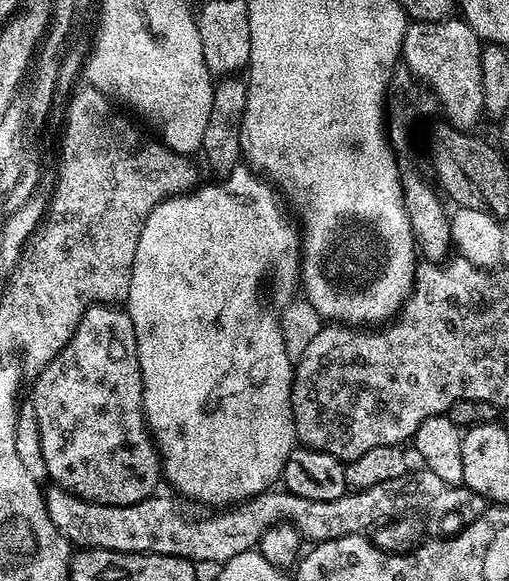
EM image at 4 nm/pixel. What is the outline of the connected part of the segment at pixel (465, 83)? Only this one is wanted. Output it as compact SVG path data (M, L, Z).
M445 19L442 21L412 21L409 24L404 36L404 51L402 61L409 72L416 79L425 81L430 88L436 92L436 97L440 100L440 105L444 108L444 113L449 122L457 129L471 130L472 125L480 121L480 117L485 116L484 96L482 95L482 59L480 50L482 42L479 33L476 33L468 26L463 19Z

